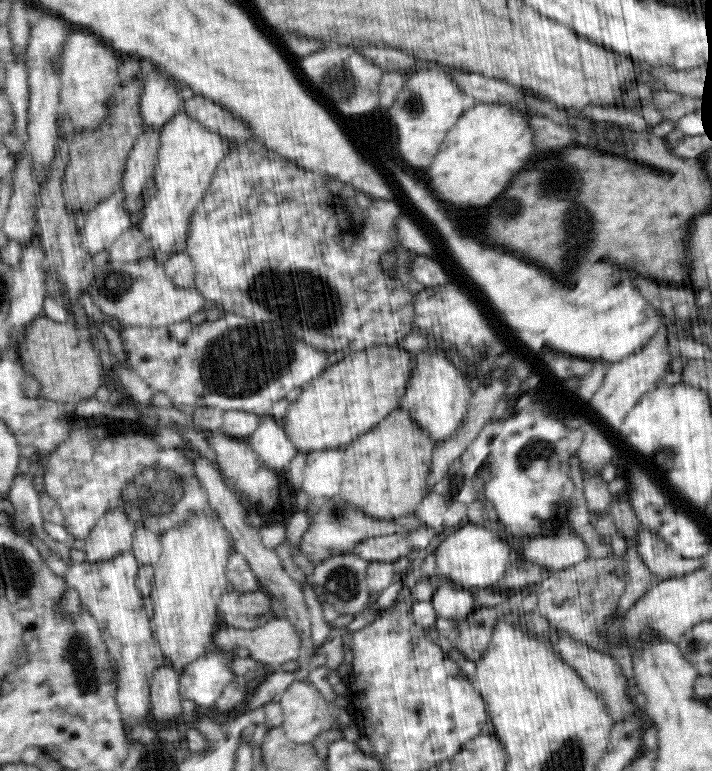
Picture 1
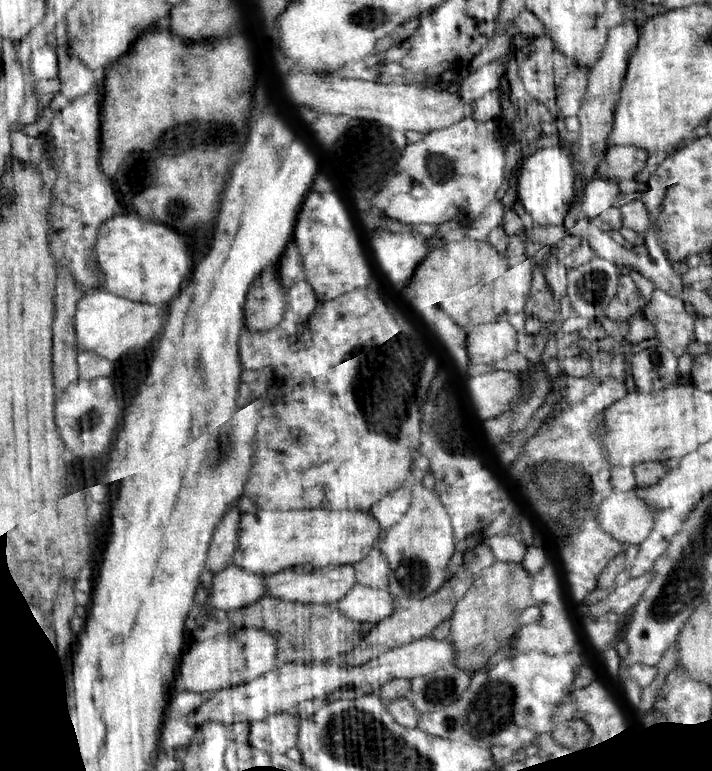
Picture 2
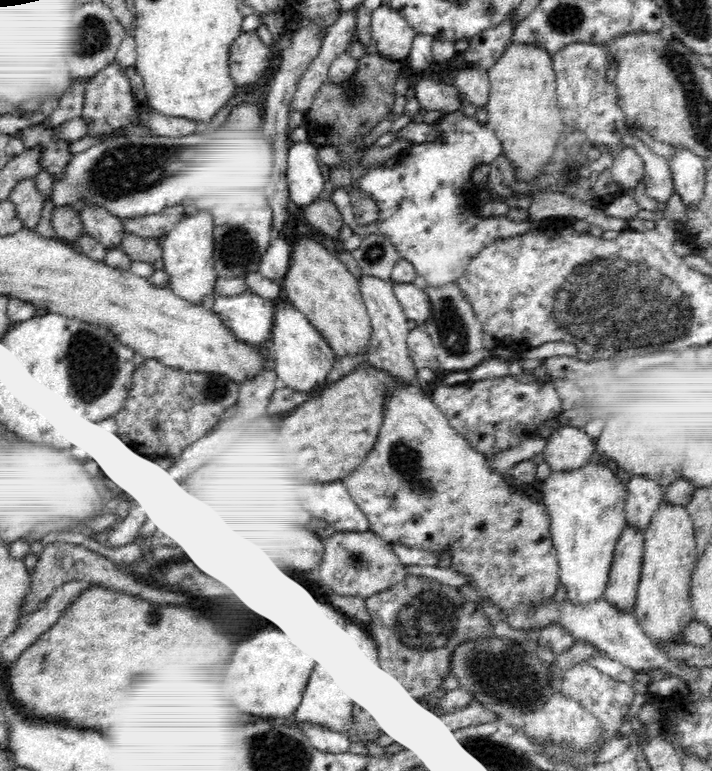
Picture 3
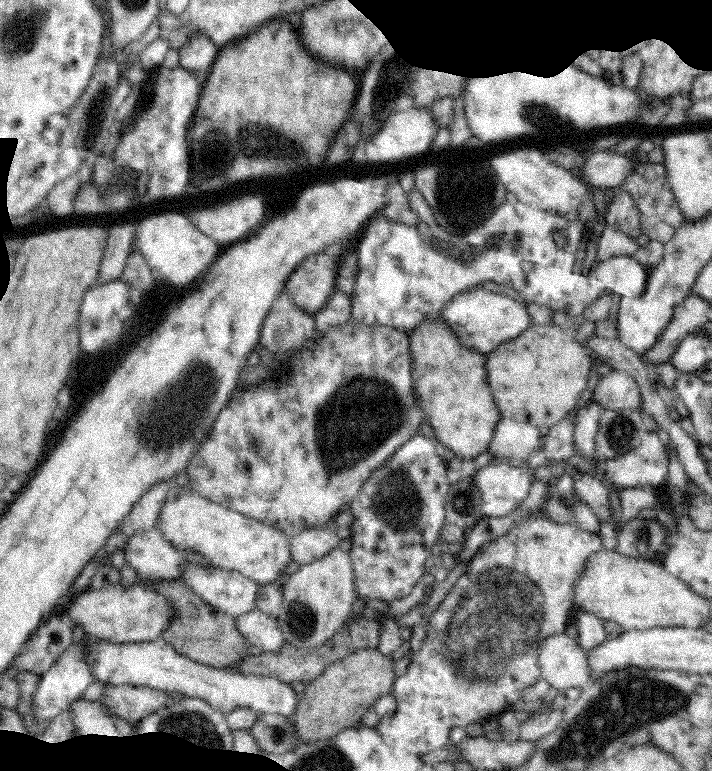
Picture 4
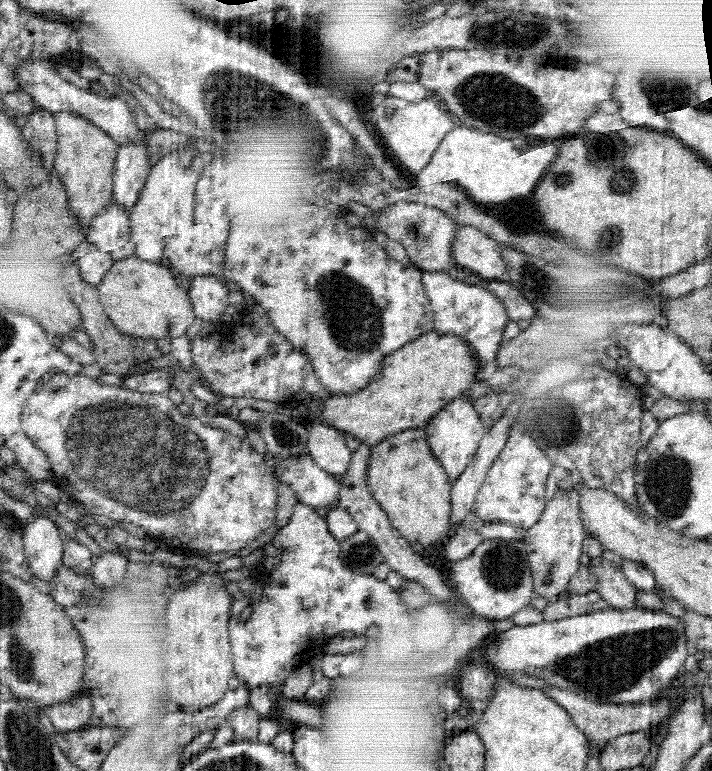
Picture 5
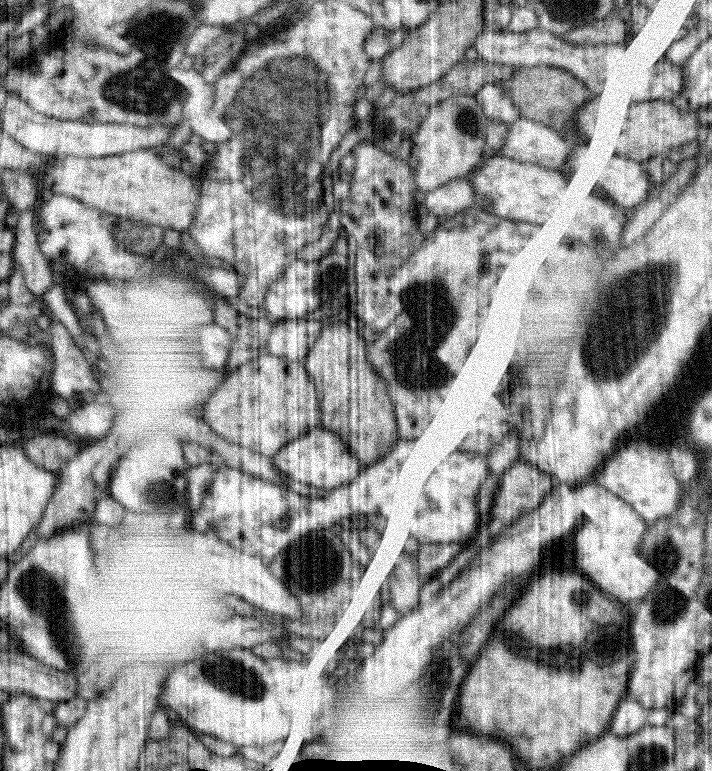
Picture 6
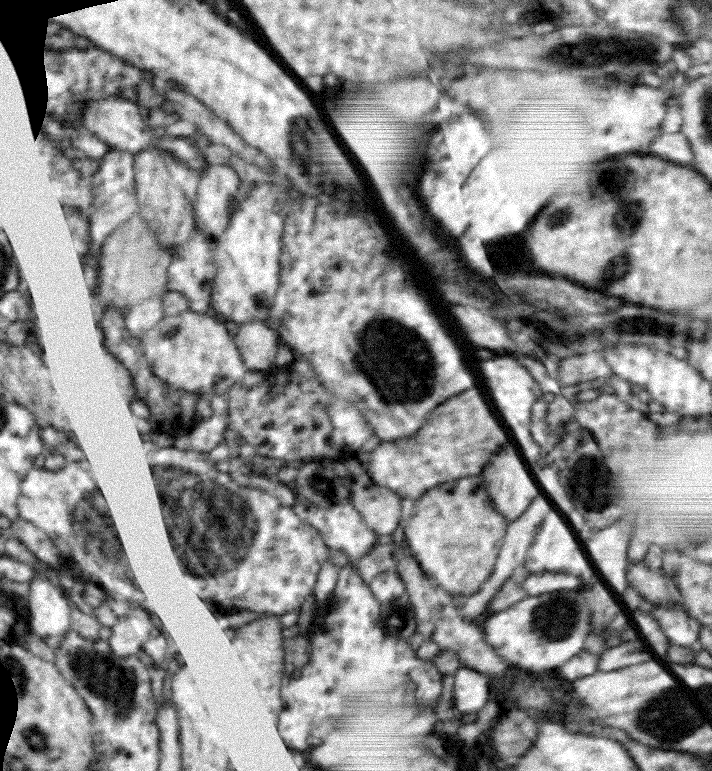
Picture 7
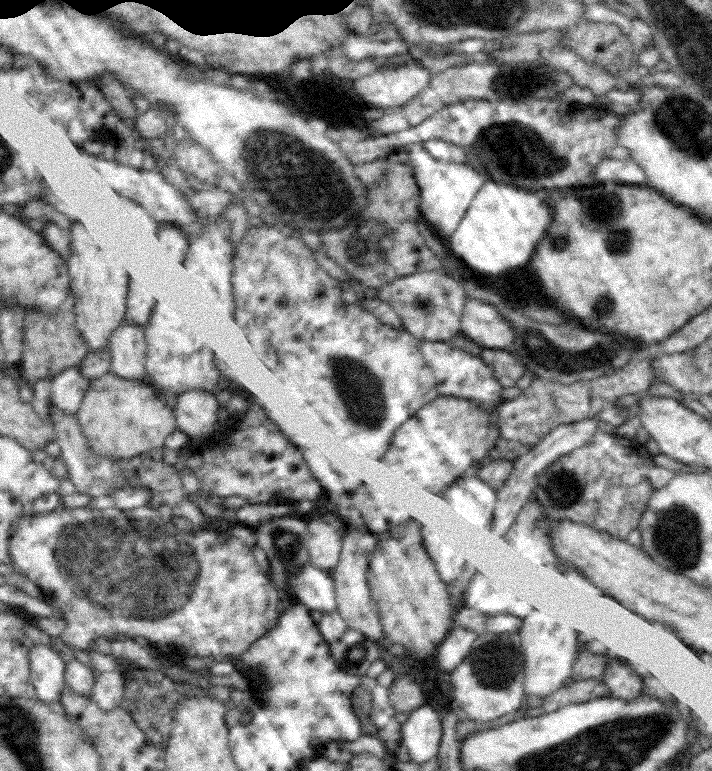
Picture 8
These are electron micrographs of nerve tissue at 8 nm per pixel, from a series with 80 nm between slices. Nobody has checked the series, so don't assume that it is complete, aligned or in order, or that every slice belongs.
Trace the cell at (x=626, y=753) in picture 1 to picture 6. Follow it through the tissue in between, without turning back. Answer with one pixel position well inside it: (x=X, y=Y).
(x=52, y=600)

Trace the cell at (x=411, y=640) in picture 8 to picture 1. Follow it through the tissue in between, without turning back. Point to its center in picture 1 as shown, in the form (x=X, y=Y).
(x=386, y=470)

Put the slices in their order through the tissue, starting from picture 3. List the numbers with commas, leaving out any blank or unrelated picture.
3, 8, 5, 7, 6, 4, 2, 1

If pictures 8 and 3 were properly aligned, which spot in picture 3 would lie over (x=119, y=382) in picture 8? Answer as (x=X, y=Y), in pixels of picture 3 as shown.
(x=650, y=480)

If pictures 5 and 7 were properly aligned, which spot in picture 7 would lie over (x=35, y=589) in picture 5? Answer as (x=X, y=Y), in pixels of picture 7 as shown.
(x=49, y=667)

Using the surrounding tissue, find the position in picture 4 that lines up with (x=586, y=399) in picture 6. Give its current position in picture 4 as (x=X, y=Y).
(x=223, y=335)

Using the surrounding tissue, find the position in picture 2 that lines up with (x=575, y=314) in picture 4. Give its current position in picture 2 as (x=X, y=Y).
(x=479, y=217)

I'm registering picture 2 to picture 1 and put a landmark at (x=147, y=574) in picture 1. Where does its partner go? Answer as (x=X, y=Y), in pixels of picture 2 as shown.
(x=645, y=469)

